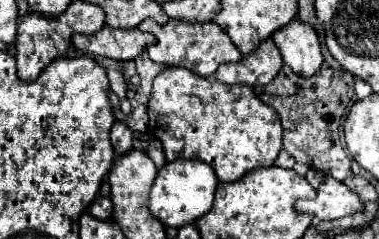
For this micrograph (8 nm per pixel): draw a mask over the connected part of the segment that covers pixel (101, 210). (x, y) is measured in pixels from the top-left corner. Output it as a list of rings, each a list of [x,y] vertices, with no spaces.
[[[98,197],[92,207],[90,207],[90,213],[96,217],[96,219],[102,219],[102,221],[108,221],[112,217],[112,201],[108,197]]]

